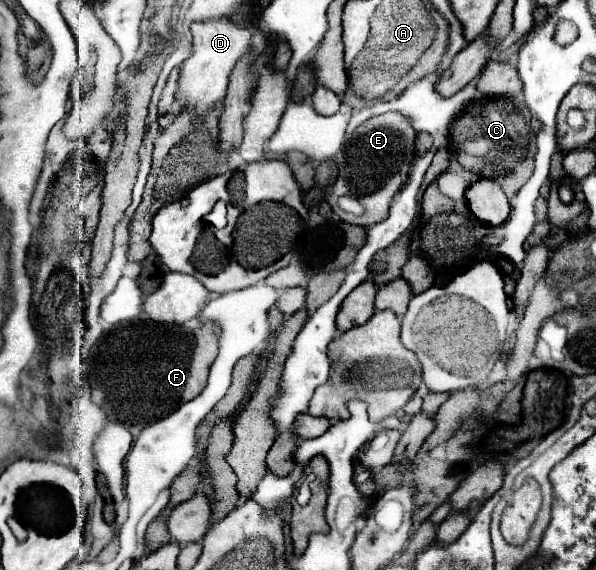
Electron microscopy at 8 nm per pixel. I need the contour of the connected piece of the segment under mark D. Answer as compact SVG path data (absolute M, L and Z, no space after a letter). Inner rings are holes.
M210 18L192 22L192 36L194 36L194 52L192 56L180 66L180 82L178 82L178 98L176 102L180 108L192 108L196 114L204 114L206 110L218 108L226 96L228 78L234 70L236 62L252 50L254 32L234 24L230 18Z

